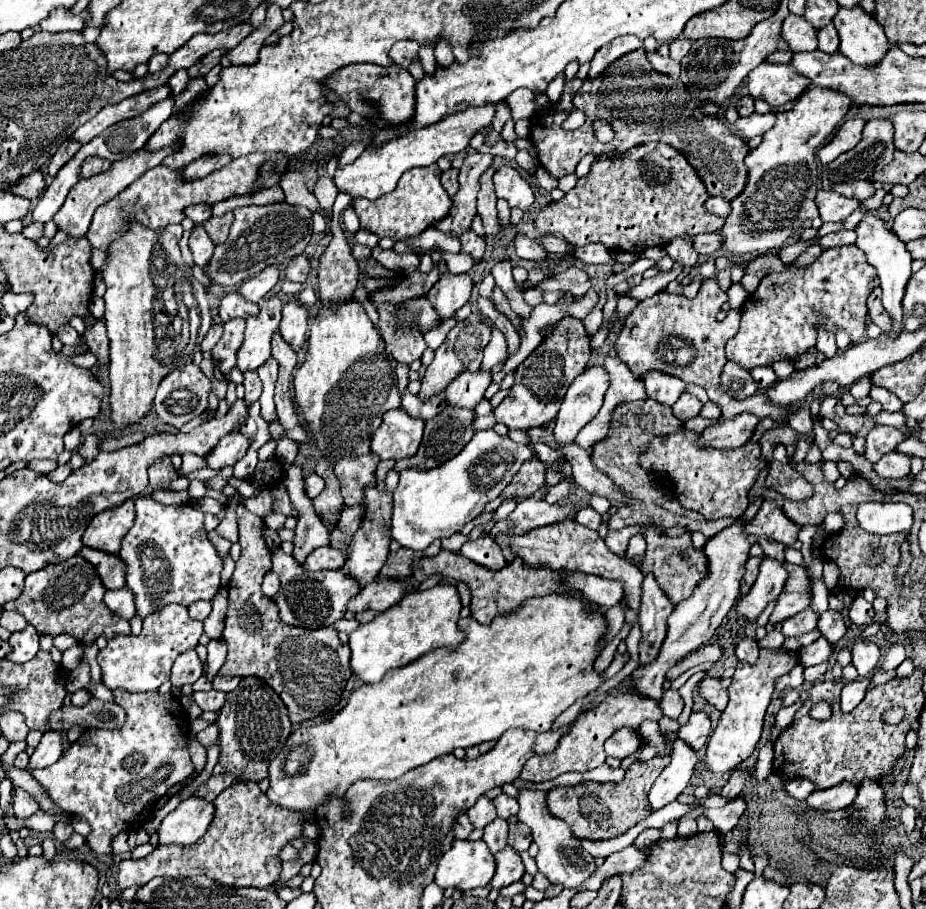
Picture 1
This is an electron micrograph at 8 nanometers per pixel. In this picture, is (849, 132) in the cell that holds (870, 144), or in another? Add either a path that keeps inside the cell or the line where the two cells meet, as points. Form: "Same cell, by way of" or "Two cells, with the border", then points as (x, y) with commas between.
Two cells, with the border (827, 165), (836, 160), (840, 154), (848, 153), (848, 150), (851, 150), (860, 142), (866, 122)

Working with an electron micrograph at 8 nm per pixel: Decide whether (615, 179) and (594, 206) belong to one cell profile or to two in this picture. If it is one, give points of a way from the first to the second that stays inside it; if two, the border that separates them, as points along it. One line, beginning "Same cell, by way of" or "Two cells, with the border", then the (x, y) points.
Same cell, by way of (602, 213)

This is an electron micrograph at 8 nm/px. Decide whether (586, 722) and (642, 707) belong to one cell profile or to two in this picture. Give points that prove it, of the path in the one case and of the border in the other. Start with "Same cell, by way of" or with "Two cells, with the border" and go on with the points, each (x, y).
Same cell, by way of (610, 719)

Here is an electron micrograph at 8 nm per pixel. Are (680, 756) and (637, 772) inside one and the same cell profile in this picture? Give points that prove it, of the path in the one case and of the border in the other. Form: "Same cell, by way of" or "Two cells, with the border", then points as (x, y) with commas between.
Two cells, with the border (653, 811), (648, 800), (648, 794), (654, 782), (662, 773), (662, 770), (669, 764), (669, 756)

